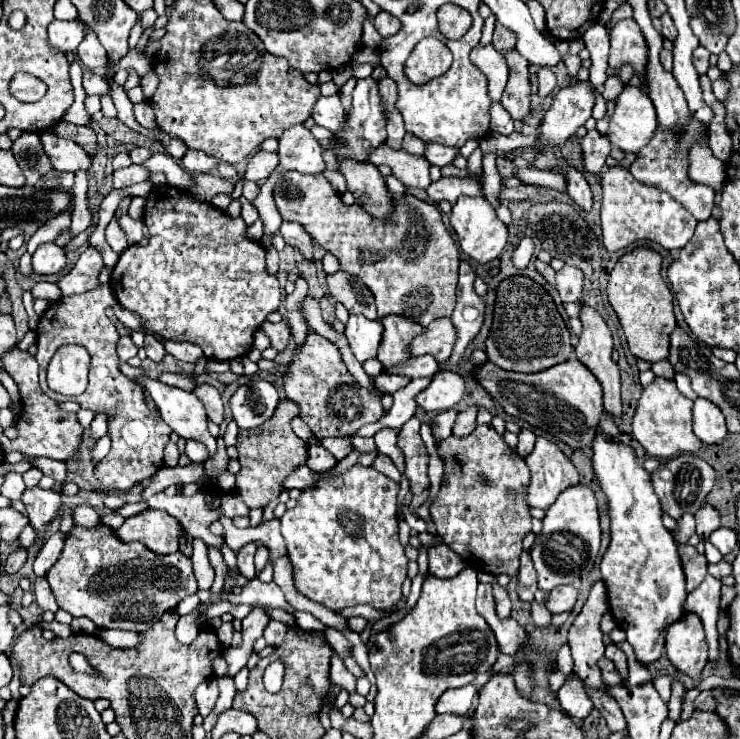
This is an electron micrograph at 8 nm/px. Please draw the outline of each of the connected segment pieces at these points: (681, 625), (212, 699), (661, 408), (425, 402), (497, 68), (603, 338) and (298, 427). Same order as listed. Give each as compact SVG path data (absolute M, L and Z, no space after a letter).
M685 614L681 622L673 622L665 640L671 664L691 678L699 678L707 664L707 644L703 624L695 614Z
M211 678L211 680L203 682L203 684L199 684L197 690L195 690L195 698L197 698L199 714L201 714L203 718L207 718L207 716L211 714L213 706L215 706L217 698L219 698L219 690L217 690L217 682L215 682L215 678Z
M655 378L655 382L643 390L637 402L637 410L633 416L633 438L645 448L649 456L659 460L671 460L681 454L699 454L703 442L699 442L699 438L693 434L691 408L693 402L677 390L675 382Z
M437 372L431 384L417 394L417 404L427 412L445 412L455 408L465 392L463 378L455 372Z
M487 44L487 46L475 46L471 50L471 62L487 78L491 100L501 100L501 94L509 76L505 58L501 58L501 54L497 54L497 50L493 50L491 44Z
M583 304L583 312L581 312L581 322L583 322L583 334L579 338L579 344L575 346L577 358L595 374L595 378L603 386L605 412L609 412L617 420L621 416L621 380L619 380L619 366L611 360L611 350L613 350L611 332L609 332L605 320L593 308L589 308L585 304Z
M295 418L293 420L293 430L295 430L295 434L303 440L303 442L309 442L309 440L315 440L315 434L311 434L311 430L309 430L309 426L301 420L301 418Z

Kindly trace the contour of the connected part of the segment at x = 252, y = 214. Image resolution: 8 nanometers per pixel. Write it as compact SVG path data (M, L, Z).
M241 196L239 202L241 202L241 218L245 220L247 226L251 226L255 220L259 220L259 212L257 212L257 208L255 208L249 200L245 200L245 198Z

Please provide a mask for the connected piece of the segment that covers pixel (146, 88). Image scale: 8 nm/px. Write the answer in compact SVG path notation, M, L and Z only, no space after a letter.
M149 70L143 78L141 78L141 88L145 94L145 100L149 100L153 96L153 90L157 90L159 86L159 76L155 74L155 70Z

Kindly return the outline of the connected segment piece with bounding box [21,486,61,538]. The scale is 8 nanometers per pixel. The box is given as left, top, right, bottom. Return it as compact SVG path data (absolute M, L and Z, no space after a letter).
M39 486L35 488L27 488L23 494L21 494L21 502L25 504L27 508L27 516L33 524L33 528L37 530L37 536L45 536L45 526L53 520L55 512L59 512L59 504L61 504L61 498L59 498L59 492L55 490L43 490Z

